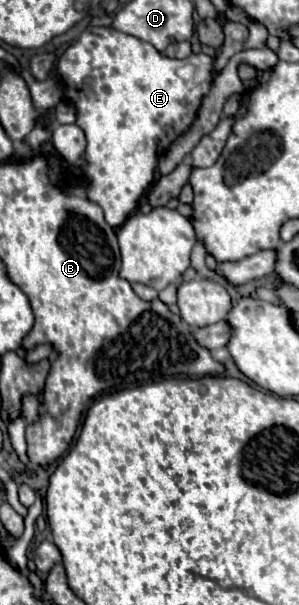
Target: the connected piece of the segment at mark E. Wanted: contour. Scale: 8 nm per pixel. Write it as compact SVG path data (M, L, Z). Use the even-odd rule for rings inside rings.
M88 26L88 28L80 34L80 38L78 38L76 42L72 42L72 44L66 48L66 52L62 54L62 58L58 60L58 72L60 72L60 76L62 76L62 80L64 80L64 86L66 86L66 98L72 100L72 104L74 104L76 110L78 110L78 120L76 120L76 124L84 130L86 140L88 140L88 146L86 146L86 164L88 164L88 166L84 168L84 172L86 172L84 176L88 178L88 198L90 198L92 202L96 202L96 204L104 210L106 222L108 222L112 228L118 228L118 226L136 210L140 198L142 198L144 192L148 190L148 184L152 184L154 174L156 174L156 166L158 166L158 154L162 154L180 134L184 134L184 132L192 126L192 122L194 122L194 118L196 118L196 112L198 112L198 108L200 108L200 102L202 102L202 98L208 94L210 84L212 84L212 80L214 80L214 60L212 60L210 56L206 56L206 54L192 54L192 56L188 56L188 58L184 58L184 60L172 60L172 58L164 56L162 52L158 52L156 48L152 48L152 44L142 42L142 40L138 40L138 38L134 38L134 36L128 36L128 34L116 32L116 30L112 30L112 28L104 28L104 26Z

